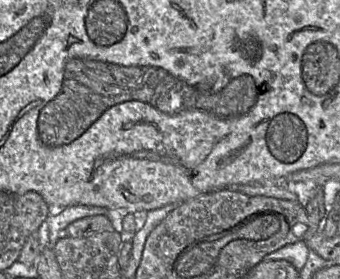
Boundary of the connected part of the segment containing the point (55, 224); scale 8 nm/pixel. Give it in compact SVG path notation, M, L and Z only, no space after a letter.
M70 206L65 209L53 209L45 219L49 232L49 249L62 237L65 228L72 222L88 216L107 214L109 209L99 206Z

